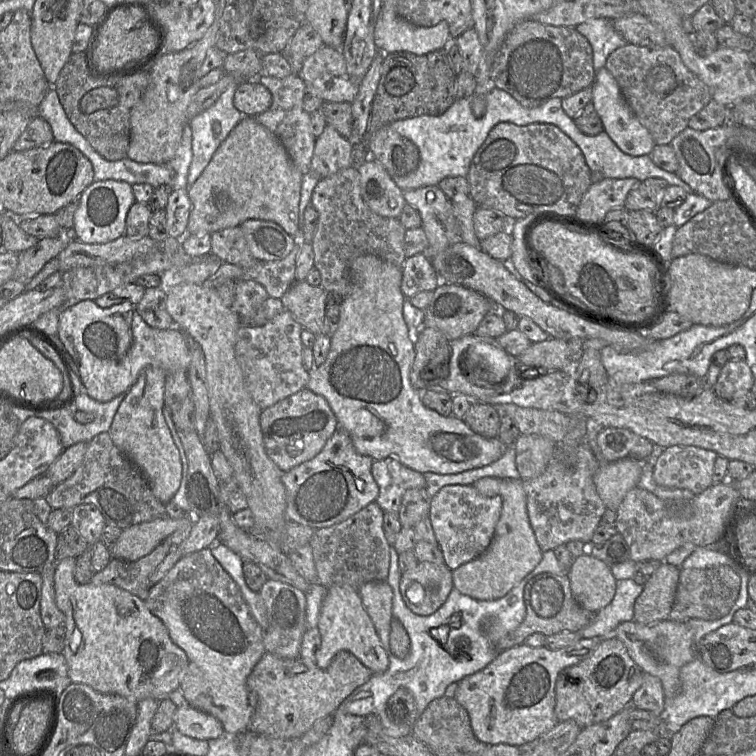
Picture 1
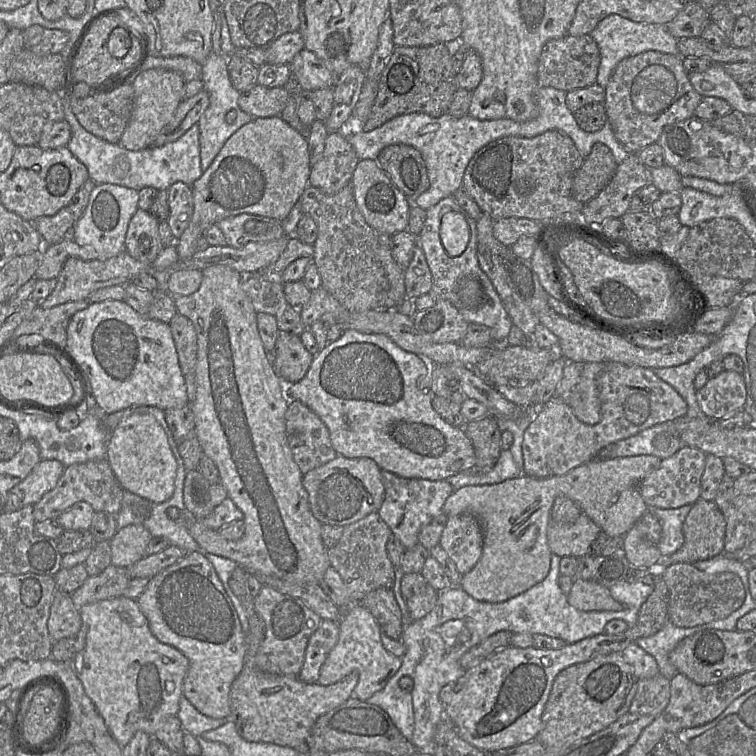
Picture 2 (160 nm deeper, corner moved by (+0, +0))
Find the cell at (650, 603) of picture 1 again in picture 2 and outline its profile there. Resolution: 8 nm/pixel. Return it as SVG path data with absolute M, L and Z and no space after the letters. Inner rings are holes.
M661 578L654 586L653 592L641 605L638 618L633 626L628 626L626 631L621 634L609 635L605 632L593 637L588 637L575 643L567 643L560 649L539 649L535 647L519 648L509 645L495 651L479 664L464 671L464 674L456 681L453 686L452 698L444 707L444 714L453 726L458 735L474 747L487 751L499 752L509 748L527 743L536 739L542 728L542 714L544 706L550 695L553 682L556 676L565 668L586 662L598 655L605 655L614 652L622 652L629 644L639 638L649 637L657 633L668 617L668 588ZM542 657L549 657L551 664L542 664Z

